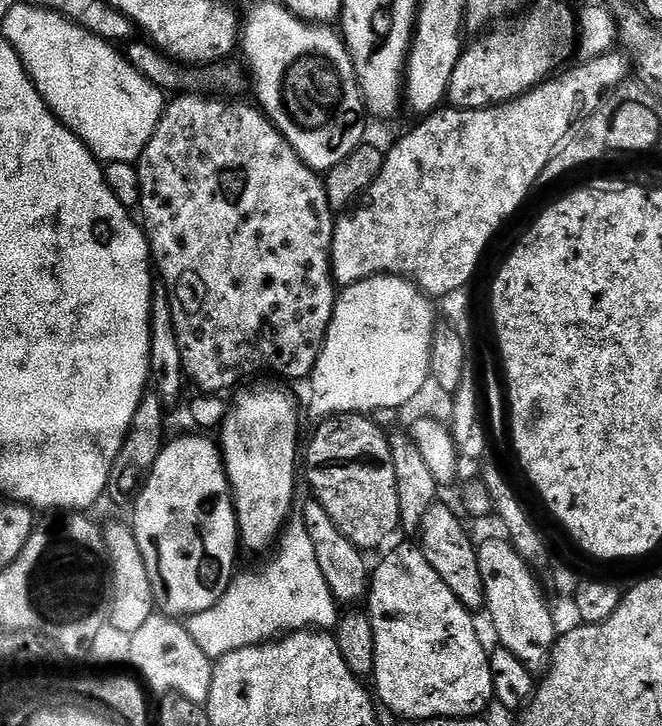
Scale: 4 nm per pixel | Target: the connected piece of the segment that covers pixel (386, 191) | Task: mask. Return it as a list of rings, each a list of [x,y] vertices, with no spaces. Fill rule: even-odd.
[[[600,55],[600,64],[593,64],[592,62],[592,68],[588,68],[587,78],[584,77],[584,72],[580,72],[580,76],[576,76],[576,71],[572,67],[569,67],[566,75],[564,75],[565,77],[558,77],[559,75],[557,75],[555,78],[549,78],[544,83],[536,85],[526,95],[519,96],[517,100],[507,100],[504,104],[494,104],[478,108],[454,108],[448,106],[443,110],[437,110],[423,117],[419,121],[420,125],[417,128],[410,129],[392,149],[387,149],[386,155],[383,157],[380,172],[373,183],[369,185],[367,191],[359,197],[356,205],[360,205],[357,208],[354,208],[355,206],[349,207],[340,216],[342,217],[341,220],[339,217],[335,221],[330,241],[330,267],[335,283],[340,286],[347,286],[349,284],[356,284],[358,281],[370,276],[403,276],[404,279],[409,279],[416,284],[425,295],[437,298],[436,296],[444,296],[446,294],[453,295],[457,293],[459,285],[473,281],[476,267],[480,264],[480,255],[487,250],[488,243],[492,240],[492,235],[503,226],[504,219],[507,216],[514,215],[523,206],[524,199],[528,196],[528,191],[535,186],[536,179],[541,179],[544,168],[548,164],[548,159],[568,139],[570,133],[573,131],[574,125],[578,120],[576,111],[580,108],[580,99],[584,96],[585,85],[593,93],[600,94],[600,84],[596,84],[596,80],[604,80],[604,72],[608,72],[608,68],[604,68],[604,64],[608,64],[608,60],[603,60]]]

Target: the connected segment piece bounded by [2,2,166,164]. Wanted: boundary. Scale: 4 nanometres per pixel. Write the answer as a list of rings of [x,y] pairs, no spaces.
[[[31,2],[15,4],[2,21],[2,28],[3,39],[8,41],[8,45],[24,64],[32,85],[48,104],[50,111],[90,149],[97,160],[110,164],[139,161],[158,126],[160,115],[164,113],[166,96],[145,76],[138,74],[134,66],[130,66],[119,47],[90,34],[65,16],[59,16],[45,8],[36,8]]]

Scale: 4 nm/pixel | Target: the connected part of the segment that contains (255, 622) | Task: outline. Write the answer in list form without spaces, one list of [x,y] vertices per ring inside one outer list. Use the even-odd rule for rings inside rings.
[[[291,519],[281,531],[275,548],[276,553],[264,564],[248,570],[242,575],[239,573],[228,585],[219,603],[213,604],[204,611],[195,612],[188,618],[186,627],[189,634],[209,659],[217,660],[235,649],[265,643],[267,640],[277,637],[281,632],[335,629],[340,618],[339,607],[337,601],[332,597],[325,575],[322,574],[317,555],[314,554],[313,542],[310,541],[309,531],[306,530],[303,520]]]

